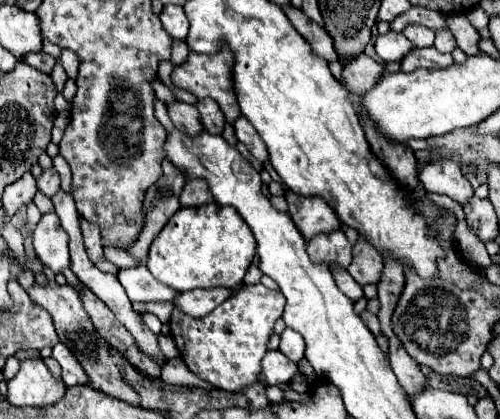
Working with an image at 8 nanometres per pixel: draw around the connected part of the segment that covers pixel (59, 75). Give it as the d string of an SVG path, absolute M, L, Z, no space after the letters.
M57 59L55 67L53 67L53 71L51 71L51 77L53 77L53 81L55 81L57 89L59 89L59 91L63 91L63 85L65 85L65 81L67 81L67 73L65 73L65 69L63 69L63 65L61 65L61 61L59 61L59 59Z

